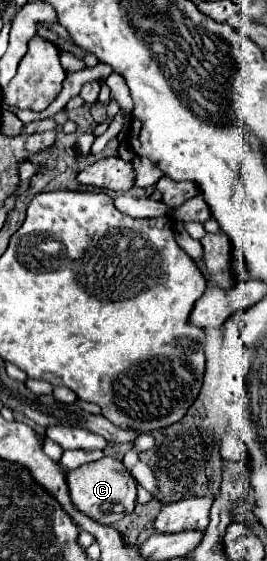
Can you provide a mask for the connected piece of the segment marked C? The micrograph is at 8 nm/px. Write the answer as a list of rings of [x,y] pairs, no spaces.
[[[104,457],[98,461],[92,461],[84,467],[78,467],[76,471],[66,473],[66,481],[70,487],[72,503],[92,519],[104,525],[112,525],[120,521],[122,517],[130,515],[136,505],[136,479],[126,471],[124,463],[116,457]]]

